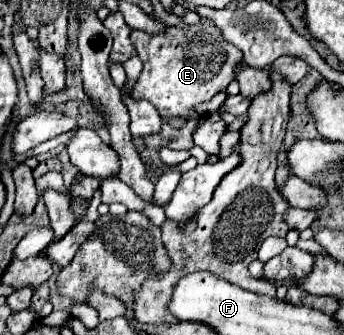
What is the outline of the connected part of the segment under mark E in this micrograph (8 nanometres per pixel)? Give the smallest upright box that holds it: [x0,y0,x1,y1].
[130,19,240,149]

